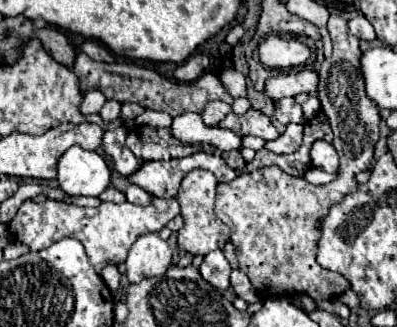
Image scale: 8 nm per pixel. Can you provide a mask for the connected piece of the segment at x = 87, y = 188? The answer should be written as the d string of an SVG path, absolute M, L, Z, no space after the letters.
M71 146L57 164L57 184L69 196L99 196L109 186L107 162L91 150Z

